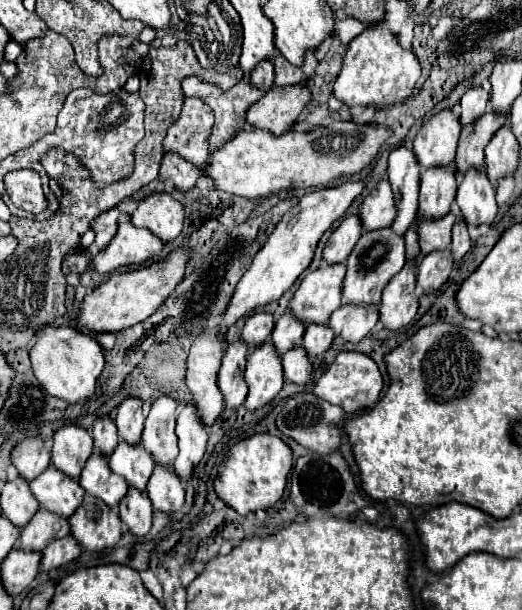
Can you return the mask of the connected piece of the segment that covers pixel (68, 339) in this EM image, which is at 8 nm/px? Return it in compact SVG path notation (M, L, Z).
M40 326L36 330L36 344L30 350L32 370L38 382L56 398L62 398L70 404L88 400L94 394L96 380L102 374L104 358L102 358L102 346L88 334L78 332L68 326Z

